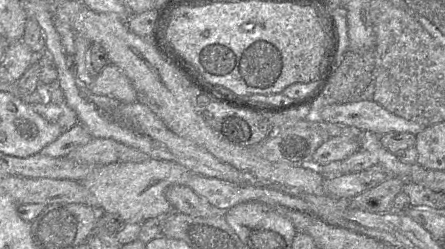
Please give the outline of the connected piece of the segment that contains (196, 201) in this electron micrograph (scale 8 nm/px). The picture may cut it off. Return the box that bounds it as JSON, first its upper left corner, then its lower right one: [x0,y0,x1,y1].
[165,185,222,217]

